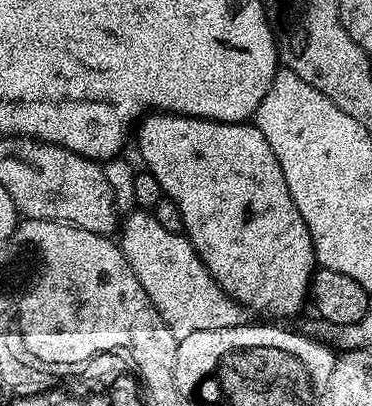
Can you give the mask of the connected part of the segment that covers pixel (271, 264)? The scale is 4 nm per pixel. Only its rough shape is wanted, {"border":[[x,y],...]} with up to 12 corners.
{"border":[[150,112],[144,169],[246,311],[302,313],[313,237],[244,122]]}

